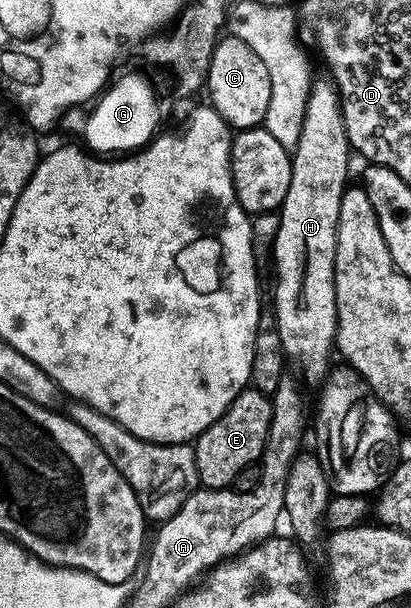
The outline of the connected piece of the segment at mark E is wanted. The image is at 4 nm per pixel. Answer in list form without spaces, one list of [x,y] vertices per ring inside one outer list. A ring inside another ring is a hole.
[[[255,387],[243,389],[227,411],[214,423],[210,423],[210,427],[206,427],[206,431],[202,431],[194,442],[194,459],[200,485],[209,491],[227,489],[238,471],[257,464],[266,447],[271,418],[271,396]]]

